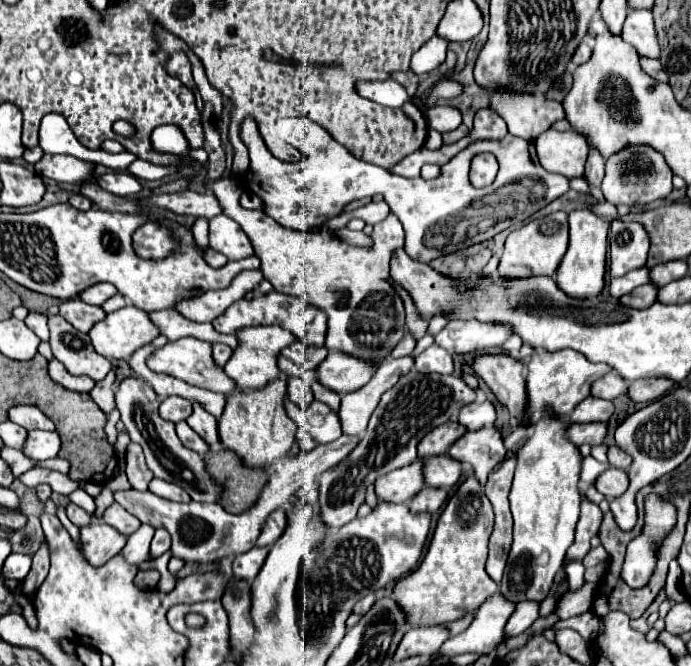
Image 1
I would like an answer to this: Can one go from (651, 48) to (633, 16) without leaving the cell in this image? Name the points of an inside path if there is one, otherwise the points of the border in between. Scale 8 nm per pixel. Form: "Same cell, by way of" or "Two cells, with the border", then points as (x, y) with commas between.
Same cell, by way of (644, 32)

